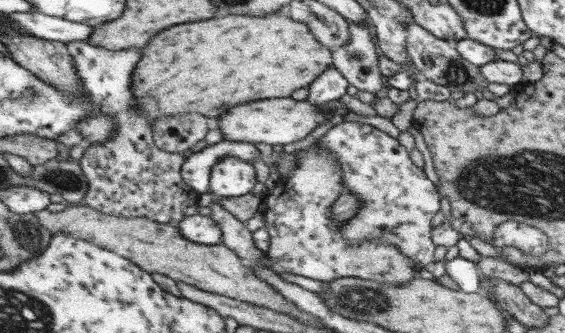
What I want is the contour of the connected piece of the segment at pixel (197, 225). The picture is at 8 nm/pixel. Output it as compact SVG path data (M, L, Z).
M200 213L185 216L176 227L184 238L198 244L218 245L222 242L220 225L211 216L203 216Z

